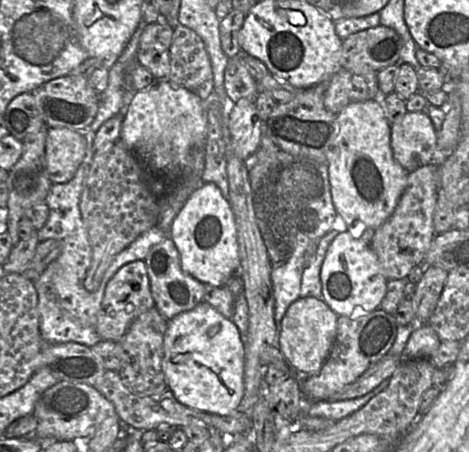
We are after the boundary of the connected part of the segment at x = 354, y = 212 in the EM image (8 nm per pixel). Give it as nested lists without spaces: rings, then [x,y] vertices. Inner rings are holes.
[[[376,100],[350,103],[336,115],[335,138],[327,150],[326,157],[332,202],[348,228],[354,223],[364,223],[376,230],[391,217],[407,186],[409,171],[395,160],[390,135],[391,125],[386,119],[382,105]]]

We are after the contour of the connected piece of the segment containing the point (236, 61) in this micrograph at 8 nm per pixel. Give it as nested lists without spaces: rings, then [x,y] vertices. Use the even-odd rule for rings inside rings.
[[[241,54],[229,58],[224,75],[225,90],[234,104],[242,98],[254,100],[257,95],[256,80],[250,75]]]

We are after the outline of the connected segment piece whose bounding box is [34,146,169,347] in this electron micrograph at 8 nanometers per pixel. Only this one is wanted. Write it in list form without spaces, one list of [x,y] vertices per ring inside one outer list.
[[[92,146],[88,147],[86,156],[74,177],[66,183],[52,184],[45,199],[50,210],[49,218],[45,225],[37,230],[39,241],[55,239],[61,245],[61,252],[57,259],[34,280],[38,295],[40,333],[44,340],[53,344],[76,342],[92,347],[99,343],[101,338],[97,333],[97,318],[107,283],[122,266],[137,260],[144,261],[154,245],[169,237],[169,232],[157,226],[146,230],[116,255],[95,291],[89,292],[85,289],[83,282],[91,264],[92,246],[79,204],[93,156]]]

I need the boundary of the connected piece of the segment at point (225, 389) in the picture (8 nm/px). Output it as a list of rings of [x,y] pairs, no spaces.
[[[203,300],[167,325],[162,369],[175,398],[190,408],[221,416],[239,410],[245,391],[245,347],[232,319]]]

